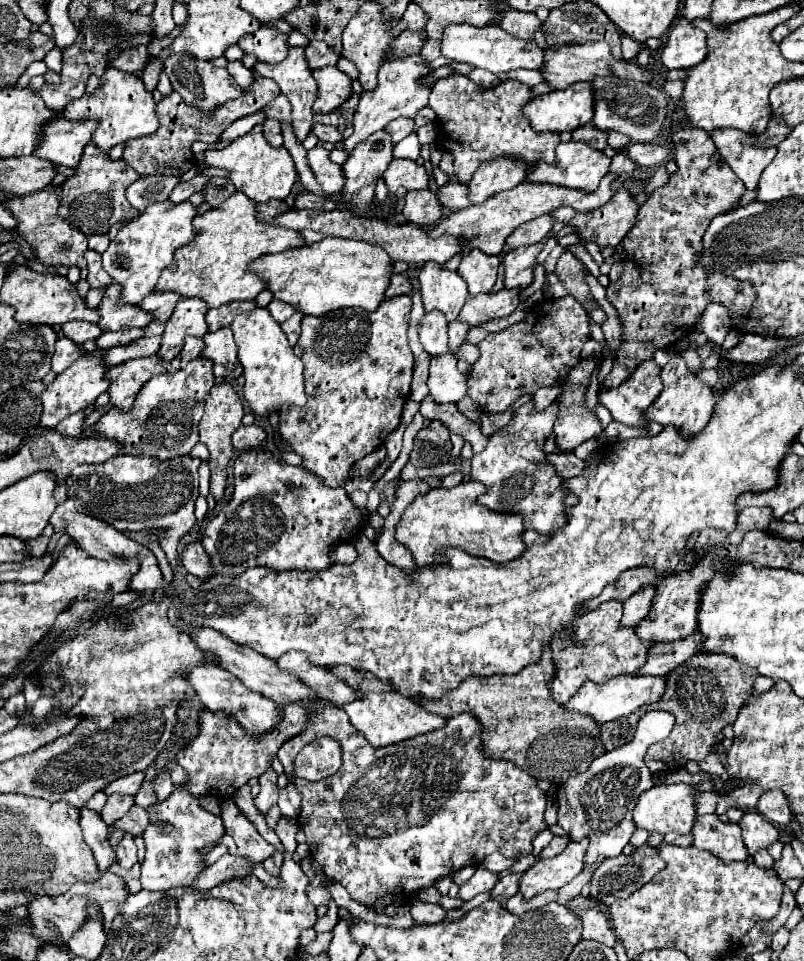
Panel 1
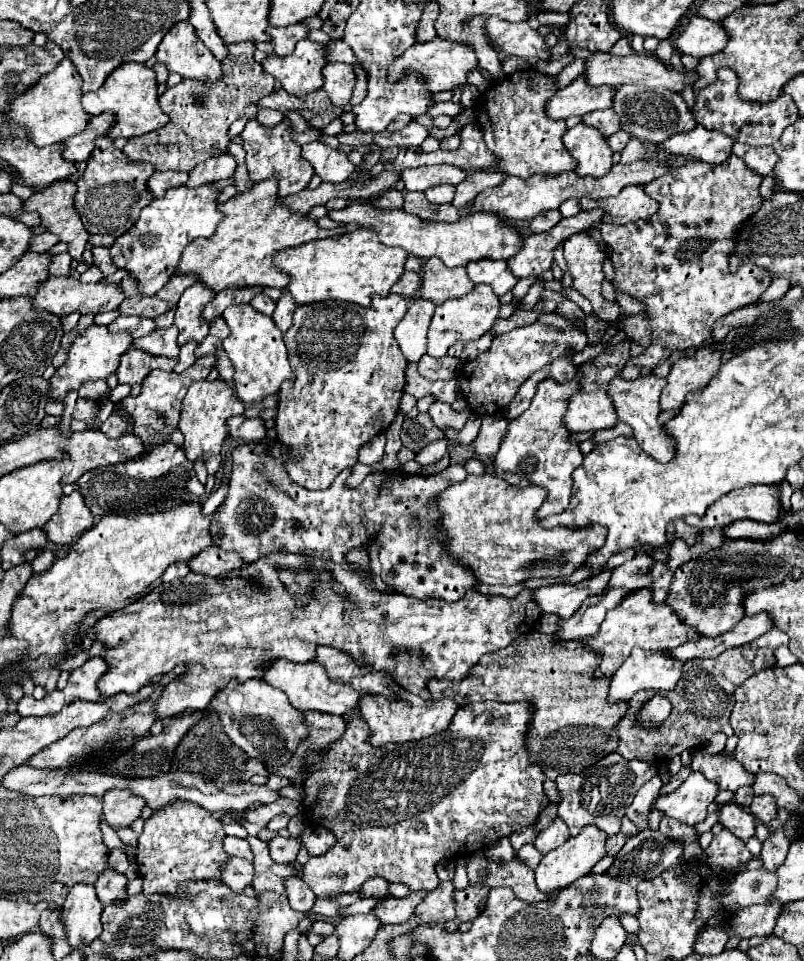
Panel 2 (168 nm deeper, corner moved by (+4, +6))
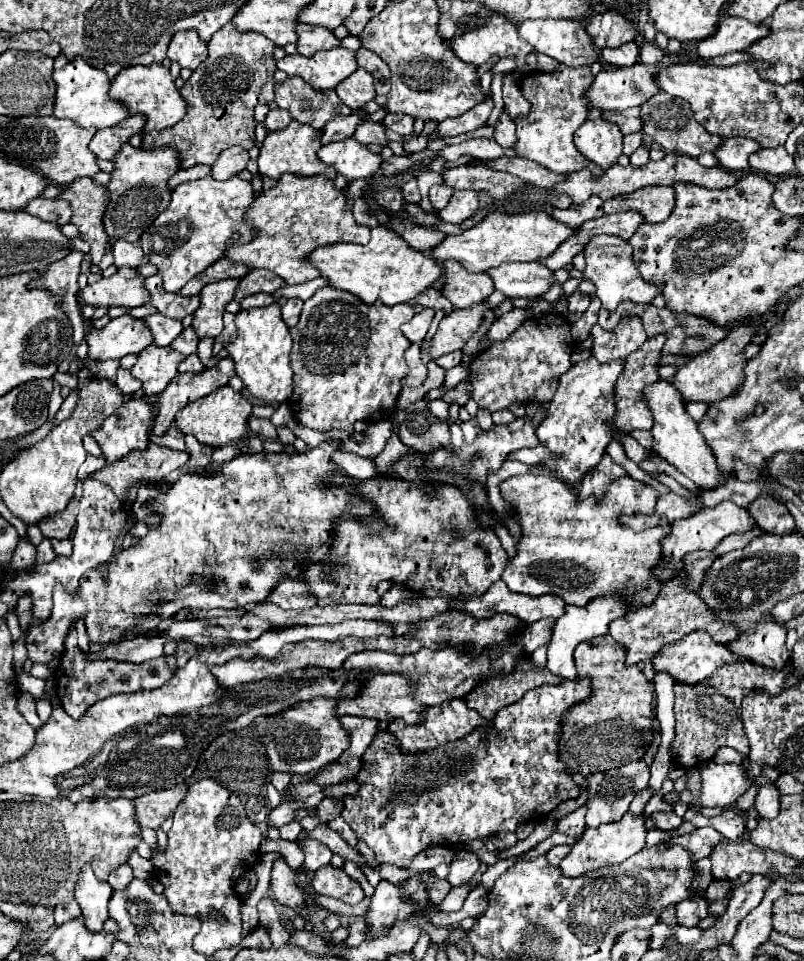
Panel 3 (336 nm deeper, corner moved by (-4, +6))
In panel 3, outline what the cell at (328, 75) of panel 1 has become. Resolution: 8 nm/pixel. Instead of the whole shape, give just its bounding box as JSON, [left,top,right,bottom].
[336,69,376,111]

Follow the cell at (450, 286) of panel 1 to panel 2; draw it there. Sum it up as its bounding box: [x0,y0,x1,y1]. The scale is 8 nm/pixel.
[420,257,474,305]

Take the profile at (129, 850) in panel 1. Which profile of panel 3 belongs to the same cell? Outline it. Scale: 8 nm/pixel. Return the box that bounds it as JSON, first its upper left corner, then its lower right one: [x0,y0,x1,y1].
[108,863,134,889]

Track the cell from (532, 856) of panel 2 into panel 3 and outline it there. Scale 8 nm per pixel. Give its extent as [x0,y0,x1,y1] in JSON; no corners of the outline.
[546,845,570,865]

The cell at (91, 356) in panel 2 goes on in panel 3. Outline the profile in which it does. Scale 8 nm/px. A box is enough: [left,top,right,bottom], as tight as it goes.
[86,315,152,361]

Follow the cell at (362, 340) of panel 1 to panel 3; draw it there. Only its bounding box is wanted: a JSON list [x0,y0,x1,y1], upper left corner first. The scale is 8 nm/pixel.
[288,287,414,433]

